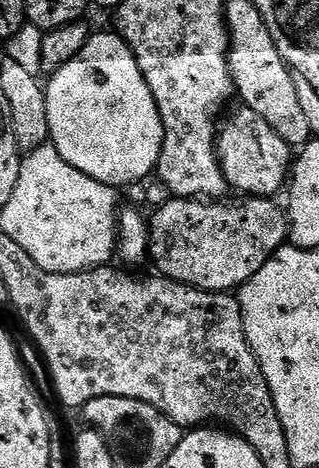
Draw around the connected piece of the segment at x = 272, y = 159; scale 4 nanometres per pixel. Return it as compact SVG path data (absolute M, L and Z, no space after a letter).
M238 106L230 121L224 124L217 133L216 147L227 185L250 198L277 197L277 192L287 187L292 172L292 145L284 142L284 138L280 138L280 134L256 114L256 110L245 106Z

